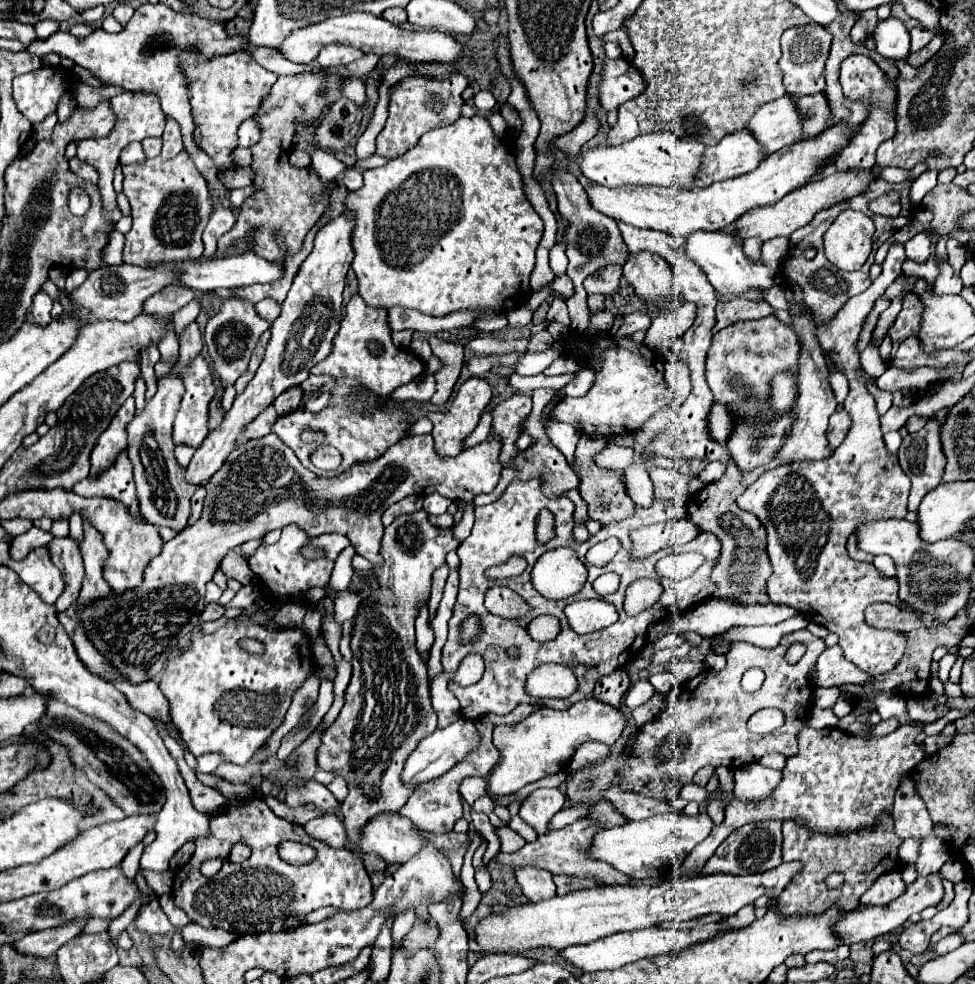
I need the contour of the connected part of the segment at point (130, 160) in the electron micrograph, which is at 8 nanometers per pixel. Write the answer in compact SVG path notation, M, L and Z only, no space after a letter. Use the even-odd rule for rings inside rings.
M133 141L129 143L129 147L125 147L125 151L121 151L121 165L142 163L145 159L140 142Z

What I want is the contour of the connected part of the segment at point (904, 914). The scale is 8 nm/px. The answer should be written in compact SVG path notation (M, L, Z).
M933 873L929 877L917 877L917 881L913 885L909 885L905 889L905 893L901 897L897 897L893 903L885 905L885 907L857 907L851 913L847 913L843 919L839 919L833 927L835 935L841 939L843 945L853 945L853 943L861 943L861 941L871 941L877 939L881 935L893 933L897 927L901 927L913 913L921 913L925 907L937 905L943 899L943 885L941 885L941 877L939 873Z

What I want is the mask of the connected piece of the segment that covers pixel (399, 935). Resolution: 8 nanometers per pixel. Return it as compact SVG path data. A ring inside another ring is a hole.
M405 911L405 915L397 915L397 919L393 923L393 943L401 941L411 931L415 921L417 921L415 911Z

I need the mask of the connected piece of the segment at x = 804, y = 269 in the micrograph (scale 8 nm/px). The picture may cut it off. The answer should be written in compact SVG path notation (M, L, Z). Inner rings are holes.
M875 179L875 181L867 187L867 191L863 191L861 195L857 195L857 197L853 197L853 199L847 199L847 201L835 205L835 207L829 207L829 209L819 211L819 213L813 217L811 223L807 223L805 227L797 229L797 231L789 237L789 255L787 255L787 259L783 261L783 271L787 271L787 277L791 279L791 283L797 283L797 285L803 289L803 293L805 293L803 299L805 299L805 303L807 303L807 307L811 309L811 313L815 315L815 319L833 319L833 315L845 305L847 299L851 299L853 295L863 293L863 291L869 287L869 283L871 283L869 267L871 267L873 261L875 261L875 251L877 251L877 247L879 247L879 241L881 241L881 243L887 241L887 239L889 239L889 233L893 235L893 233L901 227L901 223L903 223L903 219L887 219L887 217L883 217L883 215L875 215L873 211L869 211L869 203L871 203L873 199L881 197L883 193L895 189L895 191L899 191L899 193L903 195L903 213L901 213L901 215L913 215L915 205L909 201L911 183L913 183L913 179L907 179L905 183L899 183L899 185L897 185L897 183L887 183L887 181L883 181L883 179ZM845 209L857 209L857 211L869 215L869 217L873 219L873 223L877 225L877 229L875 229L875 239L873 239L873 253L869 255L867 263L865 263L861 269L853 271L853 273L837 271L837 267L833 267L833 265L825 259L825 253L823 253L823 235L825 235L825 231L829 229L829 223L833 223L833 219L835 219L841 211L845 211ZM809 245L813 245L813 247L817 249L817 257L815 257L813 261L807 261L807 259L803 257L803 251L805 251Z

